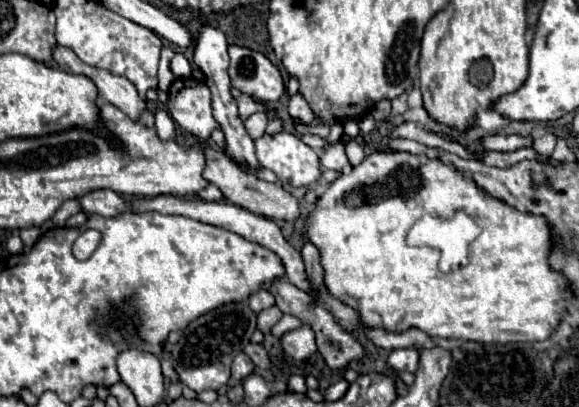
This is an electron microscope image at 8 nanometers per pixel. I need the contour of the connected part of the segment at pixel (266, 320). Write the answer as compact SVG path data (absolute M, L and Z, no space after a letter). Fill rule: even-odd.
M276 306L262 310L262 312L257 314L257 329L259 329L263 334L269 333L282 316L283 313L279 308L276 308Z

